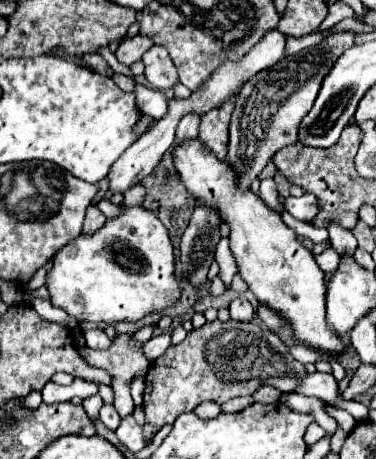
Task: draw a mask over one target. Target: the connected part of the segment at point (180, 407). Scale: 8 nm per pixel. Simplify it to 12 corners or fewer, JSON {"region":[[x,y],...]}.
{"region":[[216,319],[146,373],[144,435],[306,367],[276,333]]}

